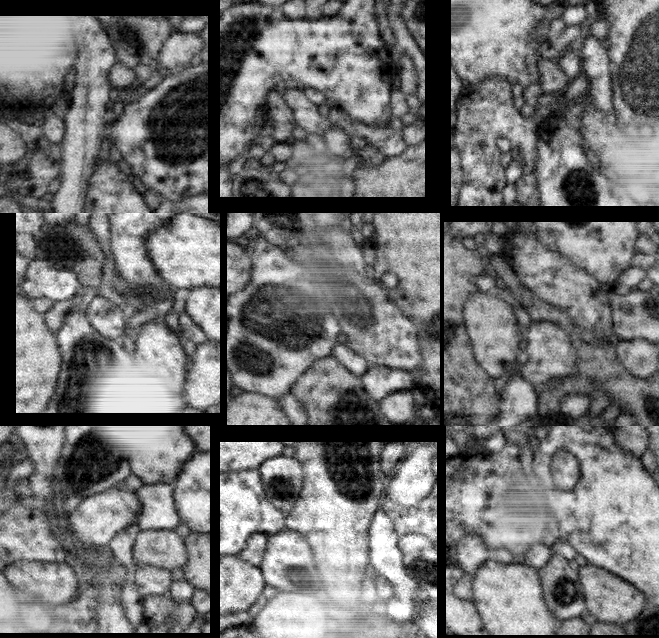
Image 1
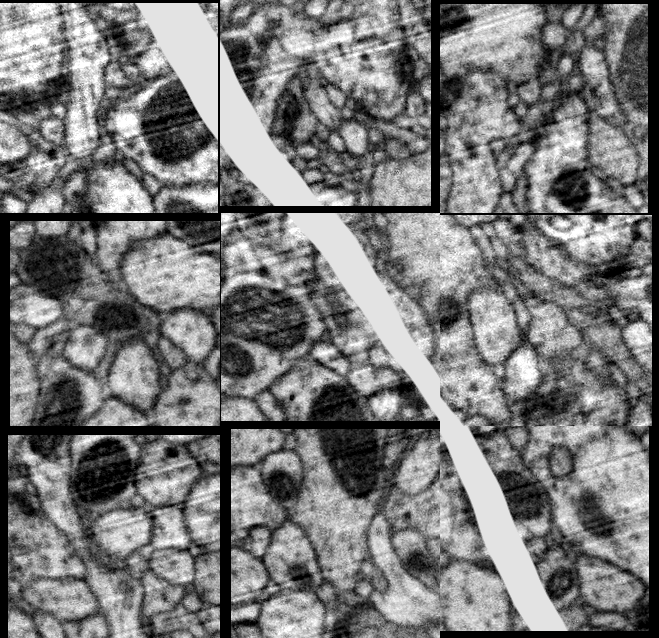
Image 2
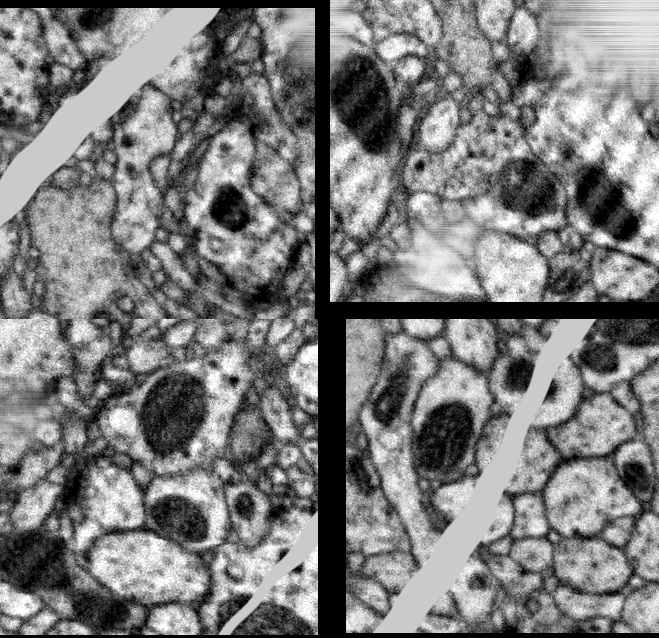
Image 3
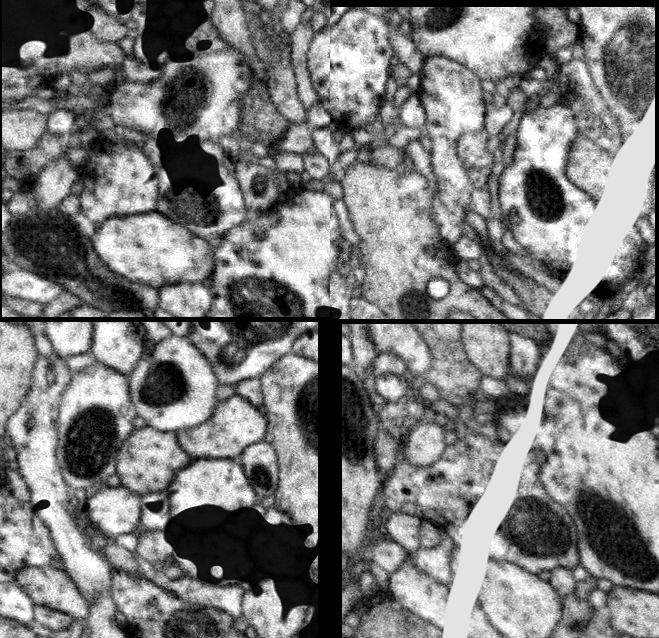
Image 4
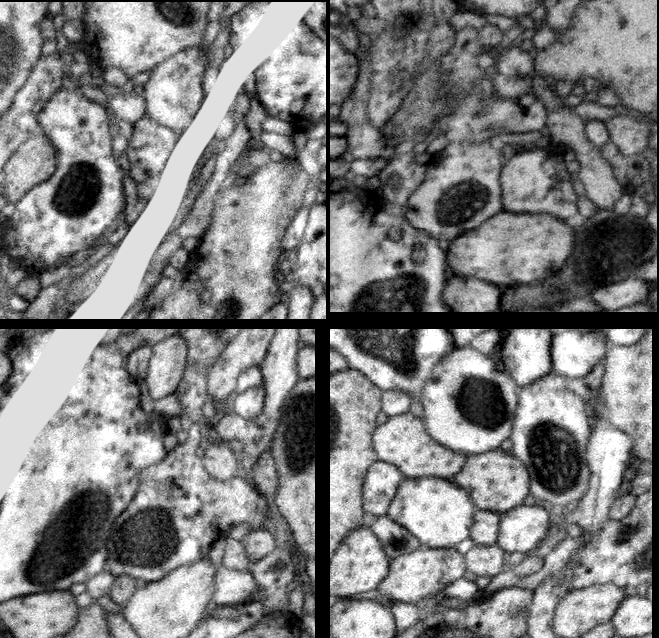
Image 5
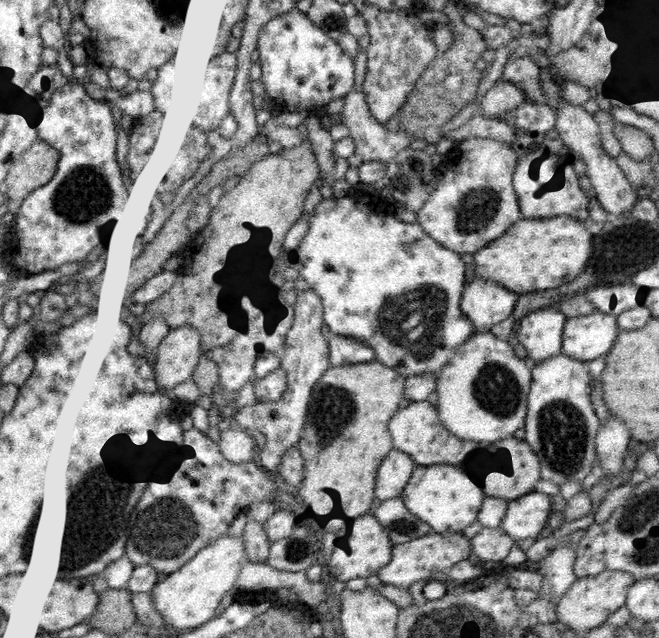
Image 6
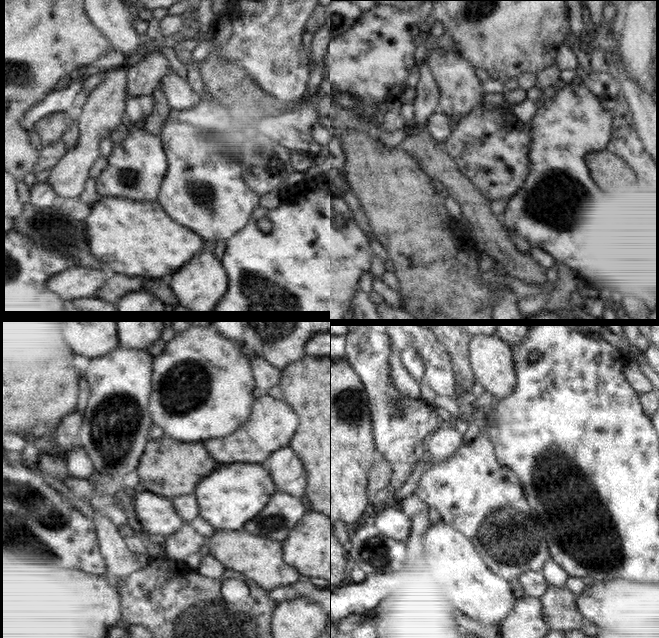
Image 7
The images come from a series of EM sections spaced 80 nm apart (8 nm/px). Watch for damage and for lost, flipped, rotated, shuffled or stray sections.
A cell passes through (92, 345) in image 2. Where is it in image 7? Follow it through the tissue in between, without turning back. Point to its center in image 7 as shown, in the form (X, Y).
(92, 333)

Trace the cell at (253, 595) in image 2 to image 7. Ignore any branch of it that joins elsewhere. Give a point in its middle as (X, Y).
(261, 559)

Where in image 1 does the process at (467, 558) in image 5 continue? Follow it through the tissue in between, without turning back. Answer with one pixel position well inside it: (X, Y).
(165, 550)

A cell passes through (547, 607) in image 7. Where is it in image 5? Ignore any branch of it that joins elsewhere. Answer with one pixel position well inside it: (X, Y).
(90, 634)

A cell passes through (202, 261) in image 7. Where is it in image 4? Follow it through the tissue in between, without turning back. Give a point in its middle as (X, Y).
(192, 302)

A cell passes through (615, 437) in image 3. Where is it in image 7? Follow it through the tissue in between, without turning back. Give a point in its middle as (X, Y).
(274, 423)

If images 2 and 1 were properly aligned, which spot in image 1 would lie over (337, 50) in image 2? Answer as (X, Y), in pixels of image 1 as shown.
(315, 50)

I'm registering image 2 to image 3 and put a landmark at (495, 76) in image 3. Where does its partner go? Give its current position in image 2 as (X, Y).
(493, 402)

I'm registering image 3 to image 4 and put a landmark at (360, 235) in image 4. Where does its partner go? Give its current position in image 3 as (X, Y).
(43, 249)

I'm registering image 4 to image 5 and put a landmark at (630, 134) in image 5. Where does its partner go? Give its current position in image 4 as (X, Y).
(25, 129)

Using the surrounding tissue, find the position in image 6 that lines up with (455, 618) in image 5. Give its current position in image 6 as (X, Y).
(461, 603)

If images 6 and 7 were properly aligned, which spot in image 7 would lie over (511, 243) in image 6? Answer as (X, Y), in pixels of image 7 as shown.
(170, 230)

